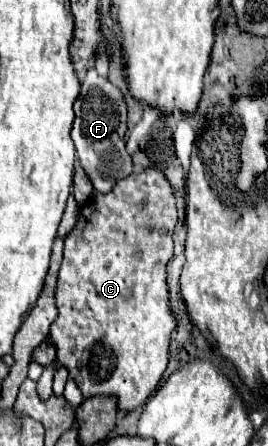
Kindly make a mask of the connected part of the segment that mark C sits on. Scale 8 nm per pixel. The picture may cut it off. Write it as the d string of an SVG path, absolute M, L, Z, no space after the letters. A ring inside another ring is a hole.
M145 169L145 171L135 171L131 173L125 181L119 181L119 185L113 187L111 193L105 195L95 195L89 203L85 203L79 209L77 223L73 231L65 237L65 251L63 251L63 263L59 269L57 277L57 289L55 289L55 305L57 305L57 319L51 325L51 341L57 349L57 361L69 371L69 379L77 383L81 389L83 397L93 397L93 395L111 395L117 397L117 409L119 411L133 411L139 405L147 401L151 391L157 387L167 361L169 361L169 341L171 333L175 329L175 317L169 313L169 291L167 291L167 281L165 281L165 267L167 261L173 257L173 229L177 225L177 209L175 209L175 195L161 171L155 169Z

